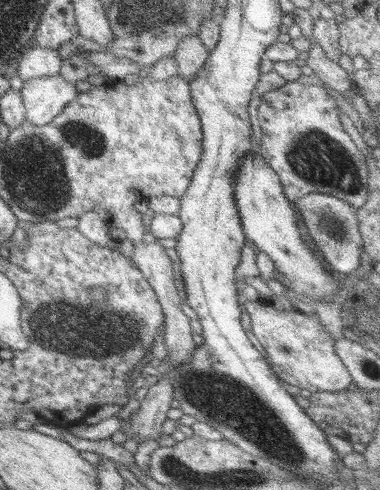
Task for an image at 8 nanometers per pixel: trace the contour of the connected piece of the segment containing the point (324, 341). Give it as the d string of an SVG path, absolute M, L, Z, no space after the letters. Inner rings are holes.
M266 299L263 301L246 300L243 303L243 307L250 318L250 333L261 343L264 355L266 355L266 361L270 363L272 373L277 379L288 383L288 385L294 385L298 389L307 389L310 393L332 393L344 390L350 385L351 377L334 351L334 339L322 329L319 319L314 314L303 314L296 309L278 311Z

